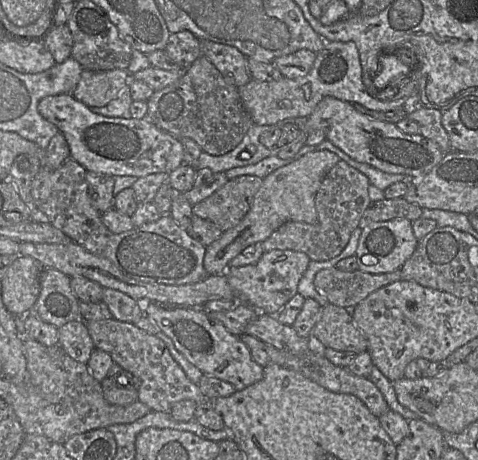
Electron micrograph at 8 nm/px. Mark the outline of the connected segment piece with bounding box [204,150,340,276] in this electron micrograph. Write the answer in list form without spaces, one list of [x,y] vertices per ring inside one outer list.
[[[328,150],[309,152],[266,176],[254,196],[250,210],[242,221],[223,232],[219,239],[206,247],[204,269],[208,276],[225,274],[233,258],[248,246],[265,241],[288,221],[316,224],[318,222],[315,208],[316,193],[322,179],[339,160],[340,158],[335,153]]]

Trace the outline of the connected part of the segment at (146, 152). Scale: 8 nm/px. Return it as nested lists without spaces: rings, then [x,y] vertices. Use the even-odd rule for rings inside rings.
[[[72,94],[46,96],[38,103],[38,112],[46,120],[58,127],[68,143],[70,157],[87,171],[105,175],[134,176],[141,178],[155,173],[170,174],[183,164],[183,145],[170,133],[160,129],[148,117],[142,119],[107,117],[93,112],[87,105],[77,100]]]

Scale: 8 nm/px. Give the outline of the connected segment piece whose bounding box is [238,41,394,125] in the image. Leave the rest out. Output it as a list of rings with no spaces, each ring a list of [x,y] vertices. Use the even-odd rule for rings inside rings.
[[[326,42],[323,49],[317,52],[314,64],[306,76],[294,79],[281,77],[272,81],[252,79],[238,89],[244,108],[257,125],[274,125],[289,118],[308,117],[325,97],[359,104],[374,111],[394,108],[381,106],[386,102],[373,98],[367,92],[362,82],[359,52],[353,42]]]

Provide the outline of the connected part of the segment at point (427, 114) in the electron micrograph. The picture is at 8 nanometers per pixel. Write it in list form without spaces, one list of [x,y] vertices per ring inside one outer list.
[[[410,102],[410,112],[406,115],[406,118],[417,122],[419,125],[419,134],[434,141],[443,152],[448,153],[449,151],[453,151],[450,145],[448,134],[442,126],[442,112],[440,112],[438,109],[424,107],[411,108]]]

